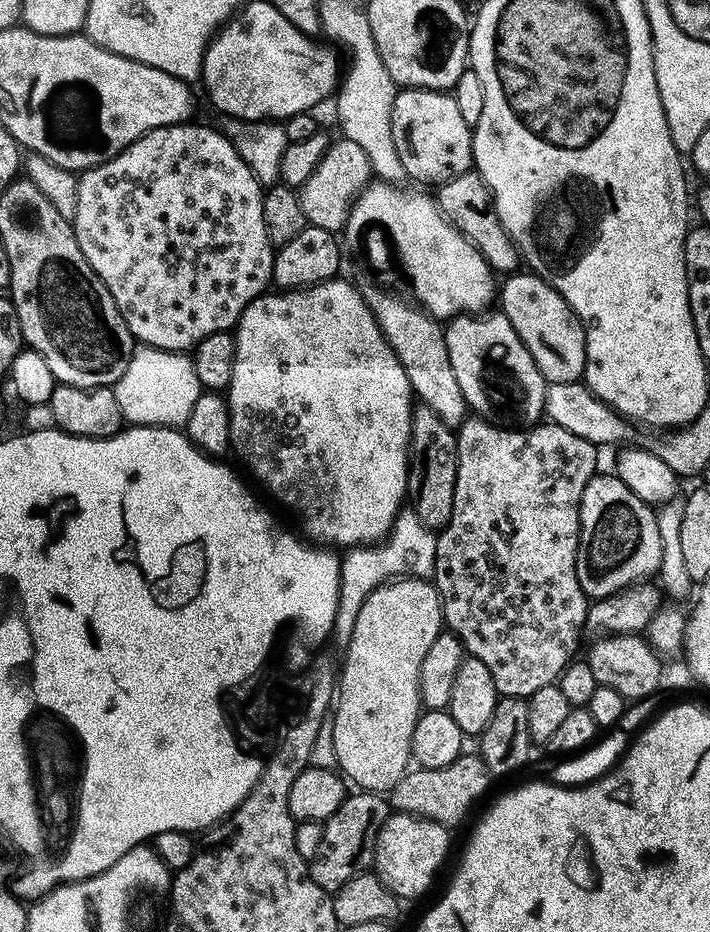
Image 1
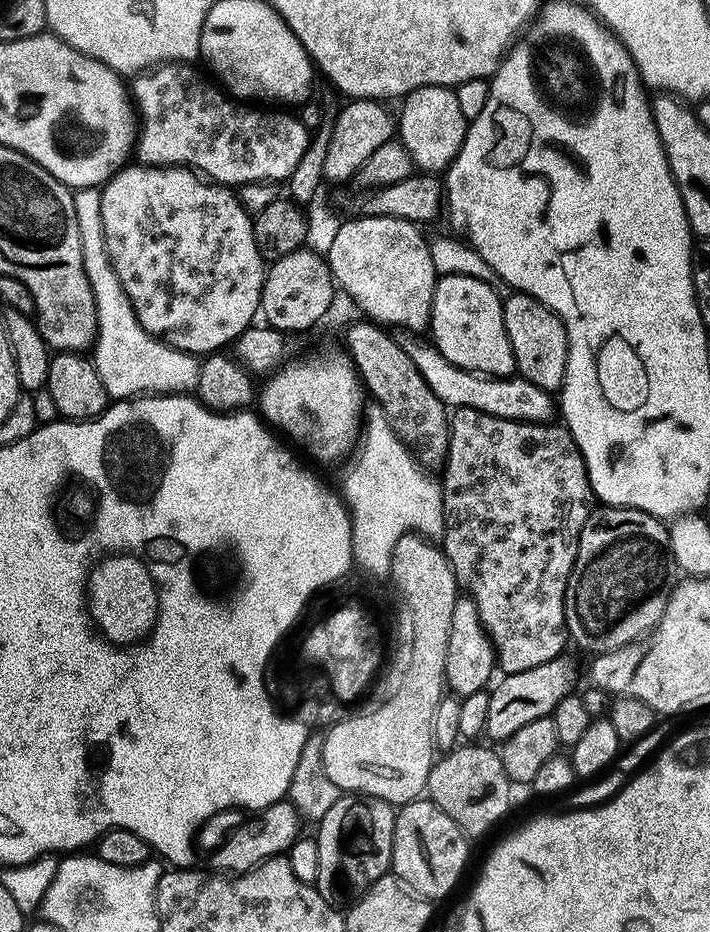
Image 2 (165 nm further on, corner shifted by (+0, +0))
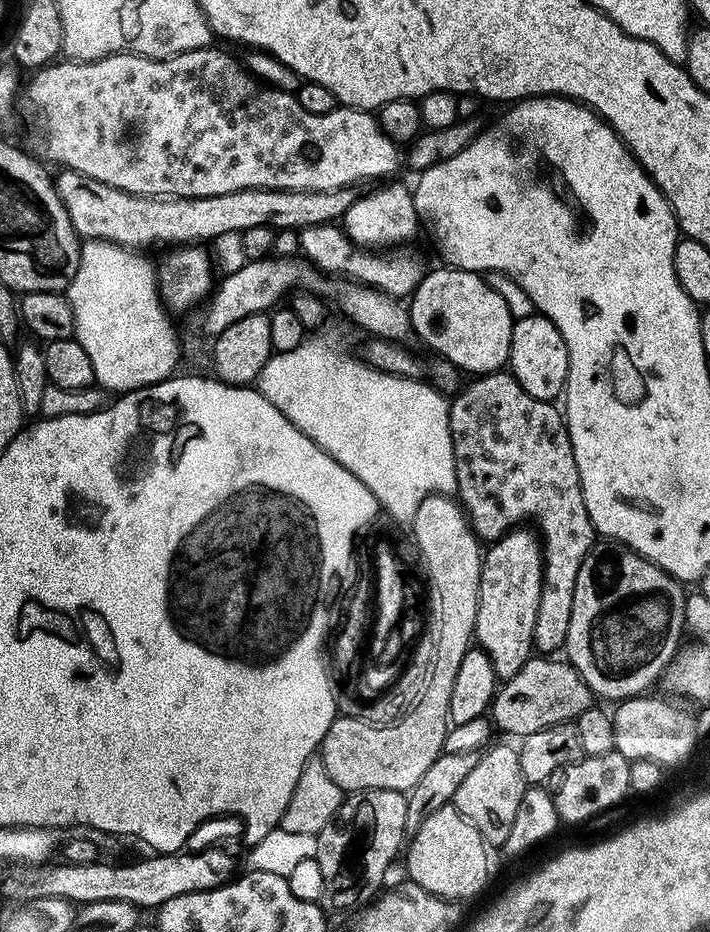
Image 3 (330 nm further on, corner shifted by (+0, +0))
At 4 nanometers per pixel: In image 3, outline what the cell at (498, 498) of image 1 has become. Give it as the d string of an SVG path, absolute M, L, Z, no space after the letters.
M501 370L499 372L489 372L487 374L477 375L475 378L463 385L462 390L457 391L451 397L448 405L448 425L450 426L450 434L452 435L452 445L454 446L454 458L456 459L456 491L458 503L464 510L464 515L468 518L468 526L476 533L477 540L481 542L495 542L500 537L505 536L507 532L513 531L523 520L533 520L540 527L539 535L542 537L542 555L546 561L547 567L550 569L550 576L556 579L556 593L552 596L552 612L548 610L541 611L536 618L536 630L534 633L535 647L544 654L559 653L564 646L564 639L570 630L570 610L574 602L574 590L576 589L576 579L580 573L582 562L589 559L590 553L593 551L592 539L597 539L598 533L592 527L590 522L590 514L586 510L586 502L584 501L584 491L580 485L580 475L578 474L578 466L574 462L574 450L572 443L568 437L568 426L565 417L562 415L561 409L555 403L539 400L538 398L530 398L530 394L526 394L526 390L522 390L522 386L512 377L511 371Z

